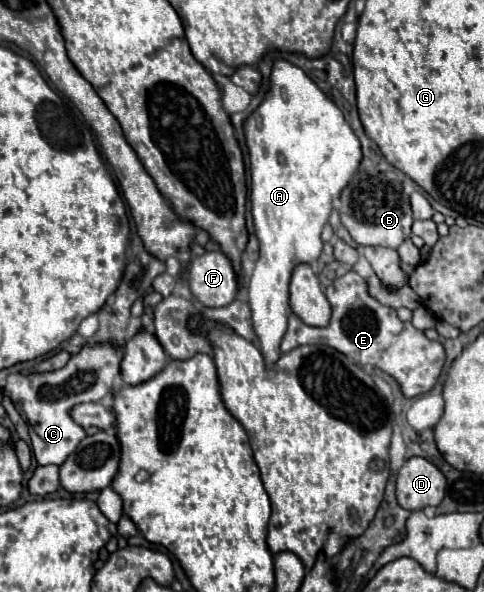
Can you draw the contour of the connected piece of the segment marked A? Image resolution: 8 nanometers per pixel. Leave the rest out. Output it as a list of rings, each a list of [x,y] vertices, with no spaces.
[[[276,59],[272,63],[270,87],[264,101],[248,115],[244,121],[244,137],[250,155],[250,203],[252,203],[252,219],[256,237],[260,241],[260,259],[256,261],[254,273],[248,283],[250,293],[250,309],[252,309],[252,325],[260,339],[262,355],[266,357],[266,365],[274,365],[280,357],[280,341],[286,333],[288,325],[288,283],[292,269],[298,263],[312,263],[322,253],[322,227],[326,225],[332,201],[340,197],[342,189],[348,185],[352,175],[358,171],[362,161],[360,141],[346,123],[338,105],[328,99],[328,95],[296,65],[286,59]]]

